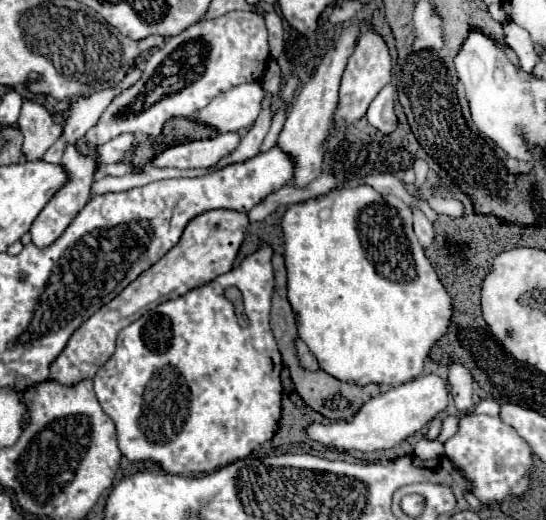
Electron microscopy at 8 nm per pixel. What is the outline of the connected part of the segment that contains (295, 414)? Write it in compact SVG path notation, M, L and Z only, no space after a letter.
M287 367L281 373L281 381L283 381L283 411L281 411L279 431L273 437L275 447L305 441L305 427L313 421L327 423L327 419L323 415L319 415L317 411L307 407L305 401L297 395Z

